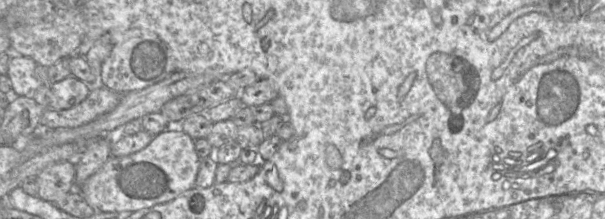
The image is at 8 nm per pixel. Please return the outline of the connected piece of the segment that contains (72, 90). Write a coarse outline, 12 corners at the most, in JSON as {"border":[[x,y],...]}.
{"border":[[74,76],[52,83],[49,108],[69,109],[89,86]]}

